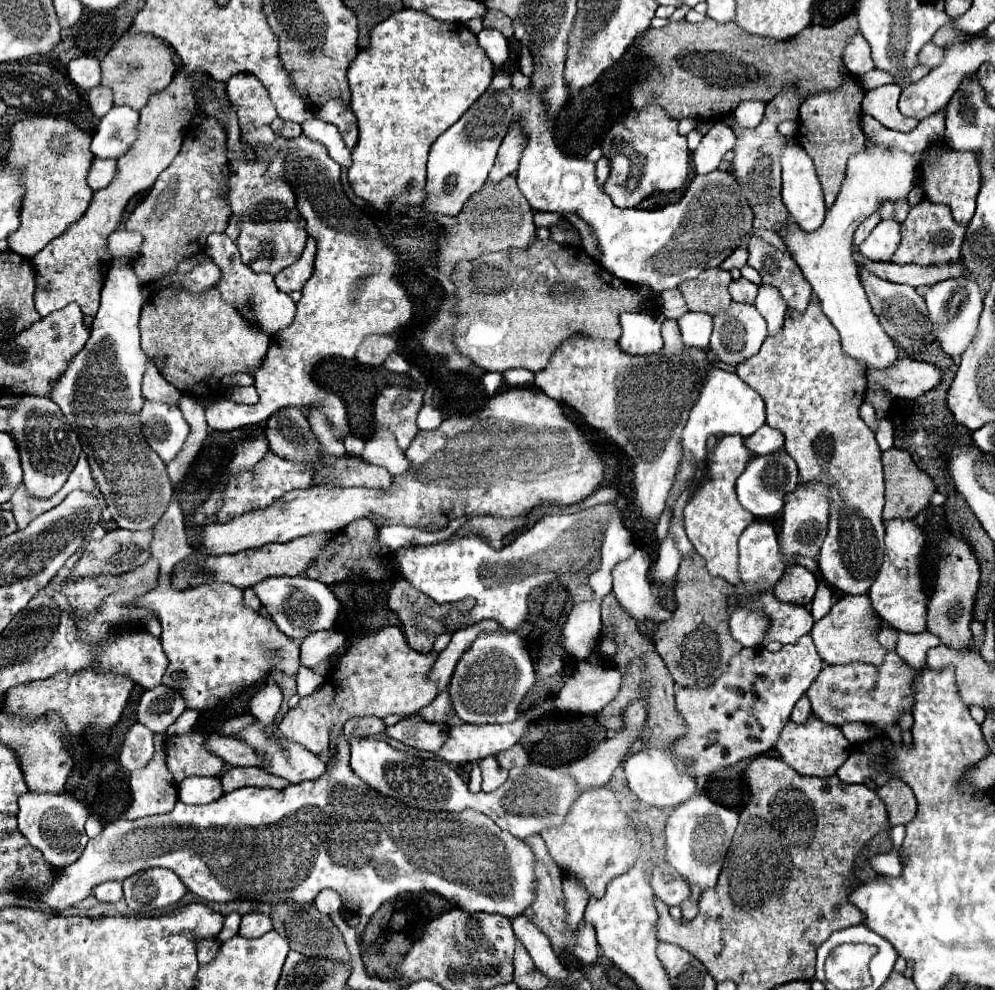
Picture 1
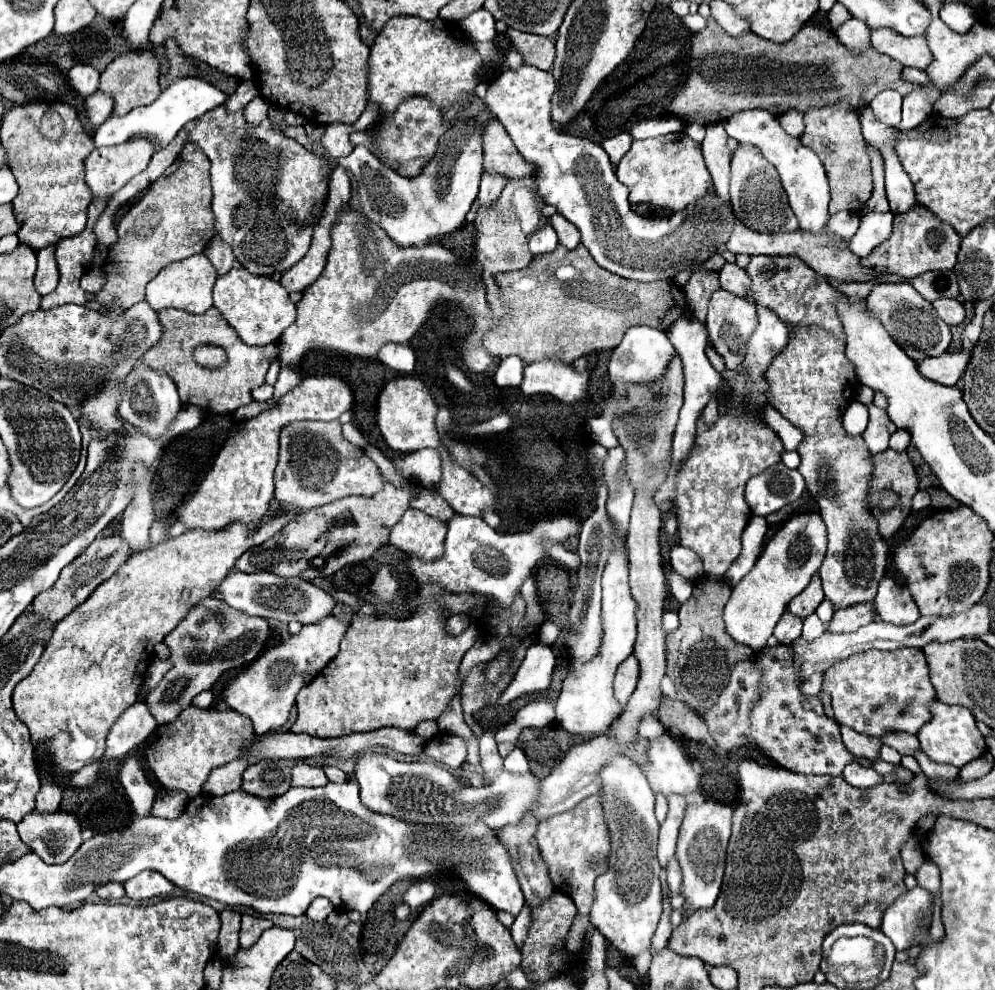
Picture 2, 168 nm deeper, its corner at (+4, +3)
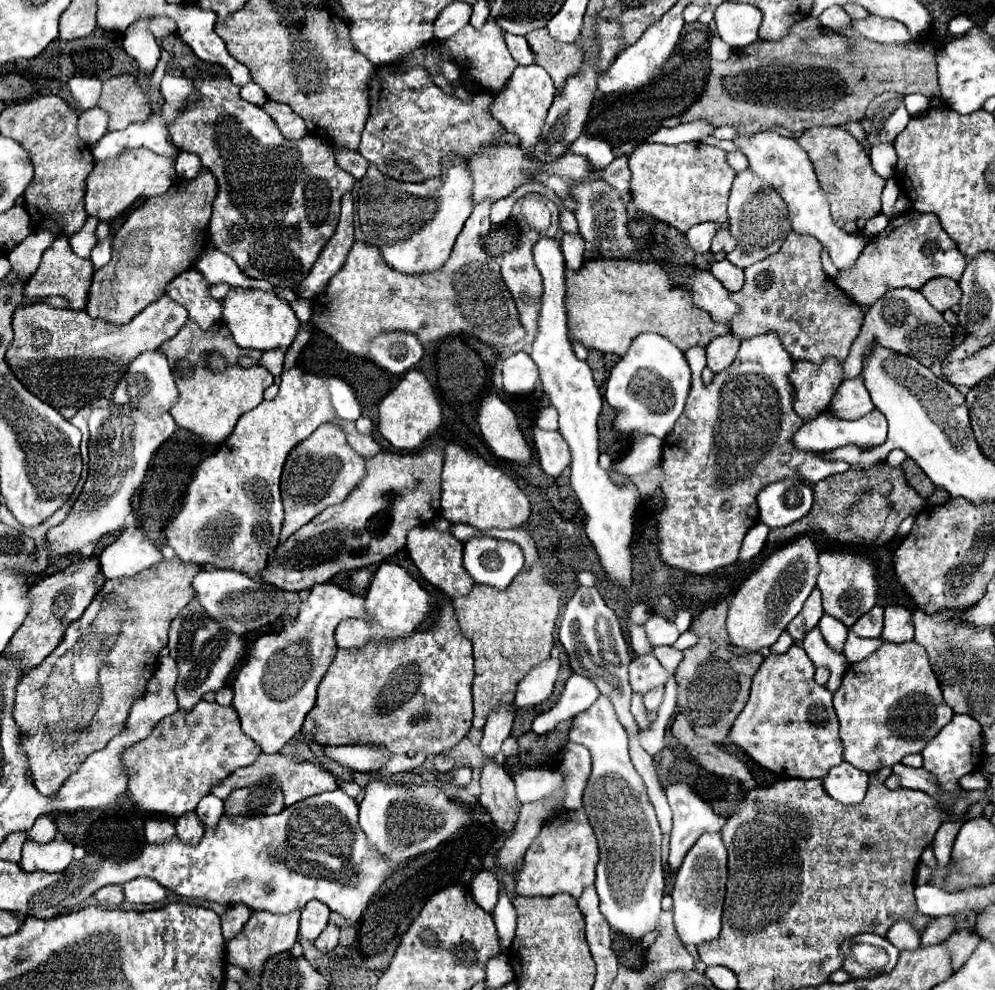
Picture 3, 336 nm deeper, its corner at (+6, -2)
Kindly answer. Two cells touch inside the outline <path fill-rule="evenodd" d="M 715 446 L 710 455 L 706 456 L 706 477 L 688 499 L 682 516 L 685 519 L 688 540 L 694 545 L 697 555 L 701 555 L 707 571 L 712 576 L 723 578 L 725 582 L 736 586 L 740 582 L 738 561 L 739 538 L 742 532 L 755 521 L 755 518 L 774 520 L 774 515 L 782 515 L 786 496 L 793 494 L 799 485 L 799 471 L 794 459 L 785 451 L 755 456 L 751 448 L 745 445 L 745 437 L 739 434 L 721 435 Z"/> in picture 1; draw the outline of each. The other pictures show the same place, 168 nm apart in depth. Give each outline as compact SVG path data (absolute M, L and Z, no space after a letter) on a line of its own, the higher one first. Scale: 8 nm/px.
M739 434L721 435L715 446L706 456L706 477L688 499L682 516L688 540L694 545L697 555L701 555L707 571L736 586L740 582L739 538L746 527L755 521L755 517L738 501L736 482L746 466L753 462L755 453L745 445L745 437Z
M785 451L765 456L754 456L753 462L746 466L746 470L738 477L736 492L738 501L746 511L755 518L770 519L774 515L782 515L785 498L793 494L799 485L799 471L794 459Z

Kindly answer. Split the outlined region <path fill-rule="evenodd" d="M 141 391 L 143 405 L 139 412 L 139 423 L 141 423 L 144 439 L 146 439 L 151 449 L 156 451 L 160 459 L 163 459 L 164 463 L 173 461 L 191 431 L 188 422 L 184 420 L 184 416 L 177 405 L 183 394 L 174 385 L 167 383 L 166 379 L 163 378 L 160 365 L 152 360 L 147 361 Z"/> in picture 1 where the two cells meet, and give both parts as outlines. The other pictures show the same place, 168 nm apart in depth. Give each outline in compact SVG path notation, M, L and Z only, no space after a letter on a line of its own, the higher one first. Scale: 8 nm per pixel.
M152 360L147 361L141 391L143 398L174 404L178 404L178 400L183 395L174 385L167 383L166 379L163 378L160 365Z
M146 398L139 412L139 423L144 439L164 463L175 459L191 431L177 404Z

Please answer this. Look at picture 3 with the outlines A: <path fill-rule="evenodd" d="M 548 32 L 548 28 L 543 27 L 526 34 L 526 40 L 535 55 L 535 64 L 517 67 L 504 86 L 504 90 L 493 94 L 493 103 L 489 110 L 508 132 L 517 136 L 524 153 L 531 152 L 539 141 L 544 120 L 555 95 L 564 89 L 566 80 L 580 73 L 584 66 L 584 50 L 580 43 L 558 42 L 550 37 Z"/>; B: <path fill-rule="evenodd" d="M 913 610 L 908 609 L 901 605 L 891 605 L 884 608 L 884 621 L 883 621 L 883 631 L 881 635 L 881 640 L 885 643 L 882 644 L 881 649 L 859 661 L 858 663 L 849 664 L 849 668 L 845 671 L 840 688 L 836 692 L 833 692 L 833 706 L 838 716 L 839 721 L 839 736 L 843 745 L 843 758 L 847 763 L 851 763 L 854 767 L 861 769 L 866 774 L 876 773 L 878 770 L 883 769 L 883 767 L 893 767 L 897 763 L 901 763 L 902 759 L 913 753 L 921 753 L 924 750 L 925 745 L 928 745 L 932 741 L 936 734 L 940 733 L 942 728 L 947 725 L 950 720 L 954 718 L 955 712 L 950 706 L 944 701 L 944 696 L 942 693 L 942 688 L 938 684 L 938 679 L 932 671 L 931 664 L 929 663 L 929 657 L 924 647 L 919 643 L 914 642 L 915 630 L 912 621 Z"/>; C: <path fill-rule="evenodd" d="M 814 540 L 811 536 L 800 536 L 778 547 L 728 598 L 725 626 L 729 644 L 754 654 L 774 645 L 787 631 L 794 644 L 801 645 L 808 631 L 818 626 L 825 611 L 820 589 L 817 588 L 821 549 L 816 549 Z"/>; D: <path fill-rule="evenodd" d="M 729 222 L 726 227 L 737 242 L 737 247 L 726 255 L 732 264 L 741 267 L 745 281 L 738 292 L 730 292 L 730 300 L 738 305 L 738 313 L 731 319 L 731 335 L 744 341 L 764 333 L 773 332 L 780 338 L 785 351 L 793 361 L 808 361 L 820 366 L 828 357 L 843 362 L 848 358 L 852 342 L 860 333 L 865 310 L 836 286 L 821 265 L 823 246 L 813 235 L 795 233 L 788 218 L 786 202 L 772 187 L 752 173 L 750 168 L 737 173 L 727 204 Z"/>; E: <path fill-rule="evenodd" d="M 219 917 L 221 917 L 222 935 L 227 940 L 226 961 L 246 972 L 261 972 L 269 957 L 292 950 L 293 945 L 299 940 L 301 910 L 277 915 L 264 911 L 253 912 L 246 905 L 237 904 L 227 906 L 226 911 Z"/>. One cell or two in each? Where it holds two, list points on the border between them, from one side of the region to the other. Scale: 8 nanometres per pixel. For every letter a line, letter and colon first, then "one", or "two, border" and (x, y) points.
A: two, border (534, 64), (539, 64), (549, 74), (558, 92)
B: two, border (913, 640), (898, 643), (885, 642)
C: two, border (816, 588), (805, 599), (799, 611), (789, 621), (786, 627), (787, 630)
D: two, border (792, 229), (785, 236), (778, 250), (742, 269)
E: two, border (252, 911), (239, 931), (227, 940)

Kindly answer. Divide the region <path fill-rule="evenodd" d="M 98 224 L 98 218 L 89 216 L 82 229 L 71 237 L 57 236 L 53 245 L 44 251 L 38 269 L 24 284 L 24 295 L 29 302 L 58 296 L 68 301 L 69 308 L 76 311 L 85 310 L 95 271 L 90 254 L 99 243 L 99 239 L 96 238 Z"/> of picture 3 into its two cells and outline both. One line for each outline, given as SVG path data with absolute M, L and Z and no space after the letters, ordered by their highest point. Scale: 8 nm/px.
M89 216L82 229L69 237L72 252L76 253L77 257L90 258L92 250L99 243L99 239L96 238L98 224L100 224L98 218Z
M57 236L53 245L44 251L38 269L24 284L24 295L29 302L58 296L68 301L69 308L76 311L85 310L94 271L90 258L80 258L72 252L69 238Z

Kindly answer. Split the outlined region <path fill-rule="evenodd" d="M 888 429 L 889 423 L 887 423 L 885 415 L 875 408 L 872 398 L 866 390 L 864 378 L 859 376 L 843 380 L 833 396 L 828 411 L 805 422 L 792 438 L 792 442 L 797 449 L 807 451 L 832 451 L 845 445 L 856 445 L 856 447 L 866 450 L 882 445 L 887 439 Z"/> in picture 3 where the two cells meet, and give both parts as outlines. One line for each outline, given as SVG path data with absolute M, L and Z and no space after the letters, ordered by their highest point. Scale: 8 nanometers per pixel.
M859 376L843 380L833 396L828 412L836 418L851 420L862 418L875 408L866 390L864 378Z
M874 408L872 412L867 413L867 415L863 415L862 418L851 420L836 418L835 415L825 411L815 419L805 422L805 424L798 429L794 438L792 438L792 442L797 449L807 451L832 451L845 445L856 445L856 447L866 450L867 448L882 445L887 439L888 429L889 423L887 423L885 415L876 408Z

